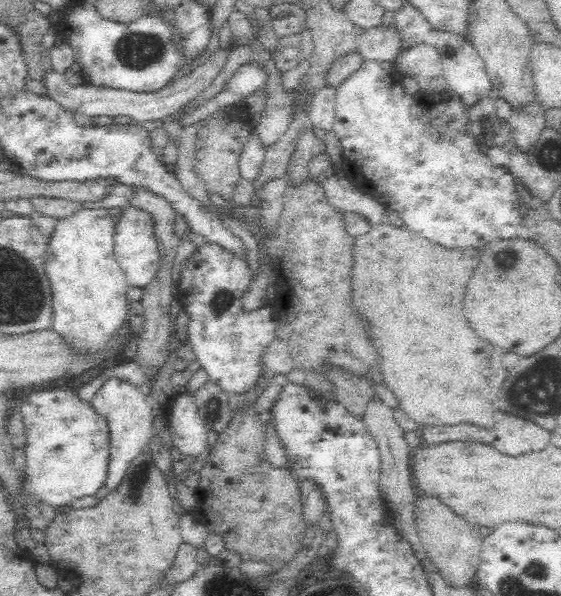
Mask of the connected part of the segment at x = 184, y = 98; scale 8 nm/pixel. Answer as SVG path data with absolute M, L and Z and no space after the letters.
M231 36L227 39L227 43L221 43L215 49L209 53L207 59L198 62L193 66L193 71L189 71L186 75L179 77L175 83L165 86L165 88L159 89L158 91L151 92L135 92L128 91L127 89L113 89L113 88L101 88L94 87L93 85L84 82L79 87L72 87L65 79L64 74L54 71L47 75L45 81L45 87L48 89L49 96L53 101L60 103L64 110L69 113L79 112L85 116L99 117L115 115L125 115L131 119L134 123L145 123L145 122L160 122L165 120L167 117L173 117L188 103L195 100L201 93L207 91L213 81L219 77L219 73L223 71L223 67L227 65L229 53L233 53L235 49L243 47L241 39L239 37Z

